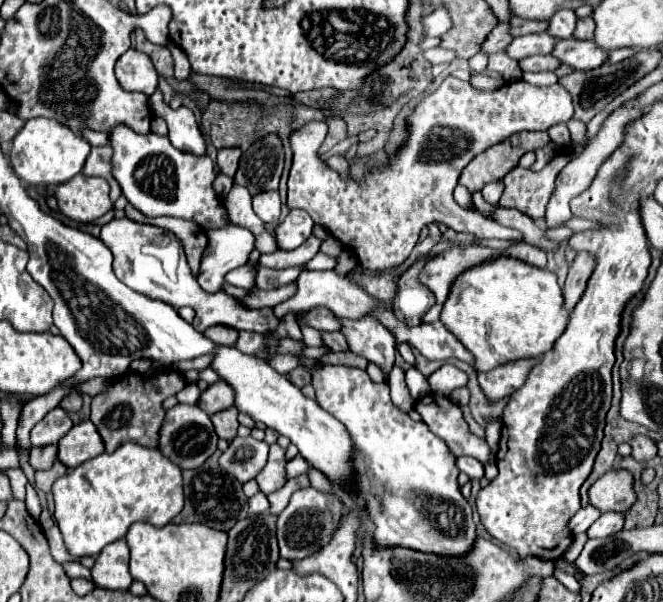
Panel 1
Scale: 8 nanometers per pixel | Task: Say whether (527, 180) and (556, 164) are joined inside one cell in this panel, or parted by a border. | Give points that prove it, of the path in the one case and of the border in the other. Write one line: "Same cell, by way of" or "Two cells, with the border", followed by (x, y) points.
Same cell, by way of (530, 180)

